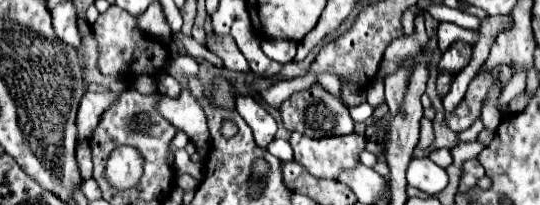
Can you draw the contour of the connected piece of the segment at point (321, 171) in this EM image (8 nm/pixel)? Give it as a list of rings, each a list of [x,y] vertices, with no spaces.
[[[291,133],[289,139],[295,151],[295,161],[317,179],[335,179],[341,171],[355,167],[359,163],[359,151],[363,151],[365,141],[365,137],[355,133],[321,139]]]

